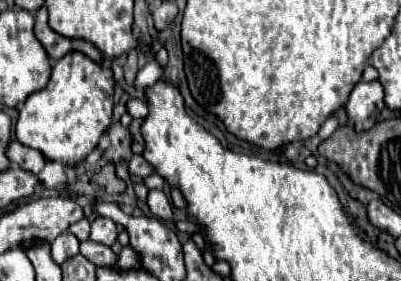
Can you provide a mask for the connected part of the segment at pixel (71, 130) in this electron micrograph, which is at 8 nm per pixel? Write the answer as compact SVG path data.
M70 52L55 62L46 88L26 98L16 122L16 138L20 144L42 152L46 160L74 168L86 160L108 130L114 106L112 94L114 78L110 66L106 62L98 66L84 54Z

